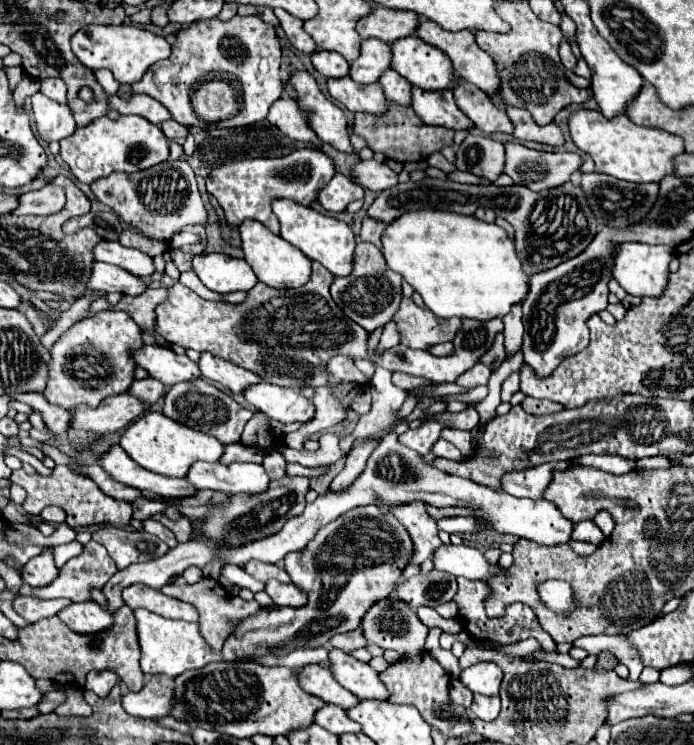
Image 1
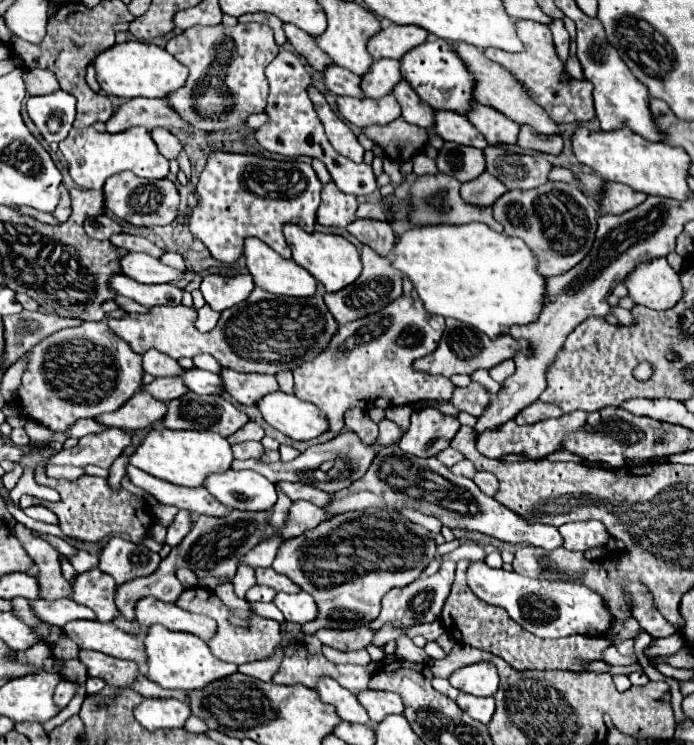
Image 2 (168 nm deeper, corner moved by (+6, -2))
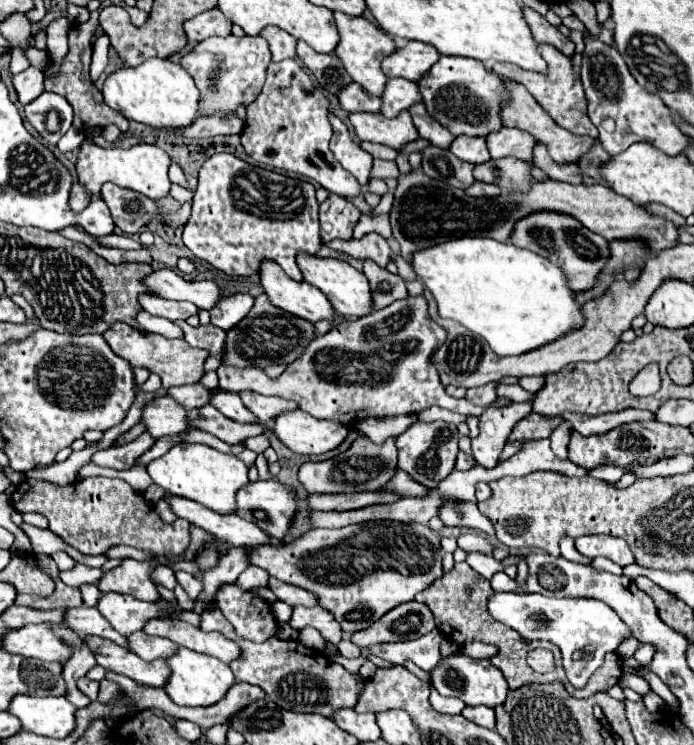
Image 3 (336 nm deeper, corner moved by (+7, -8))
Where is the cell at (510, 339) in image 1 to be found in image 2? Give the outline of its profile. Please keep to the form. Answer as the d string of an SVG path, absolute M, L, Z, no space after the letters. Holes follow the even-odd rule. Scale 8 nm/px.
M505 359L505 361L499 363L497 367L491 367L489 373L491 373L491 377L493 377L499 385L503 385L505 379L515 373L515 361L513 361L513 359Z

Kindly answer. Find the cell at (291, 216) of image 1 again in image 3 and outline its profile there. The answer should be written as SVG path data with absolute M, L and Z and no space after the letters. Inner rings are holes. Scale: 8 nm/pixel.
M298 255L298 265L302 269L304 281L318 287L328 301L332 303L332 307L336 309L338 315L346 317L346 319L360 319L366 317L374 311L374 303L372 303L372 291L370 291L370 283L366 279L364 273L356 271L350 263L340 261L340 259L322 259L322 257L310 257L310 255Z

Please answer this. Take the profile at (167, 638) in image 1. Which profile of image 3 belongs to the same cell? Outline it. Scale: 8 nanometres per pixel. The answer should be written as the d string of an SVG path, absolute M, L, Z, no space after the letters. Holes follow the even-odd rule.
M178 649L178 653L168 659L168 665L172 669L172 675L170 675L170 681L166 685L166 693L176 705L182 705L182 707L214 705L236 683L236 677L234 677L228 663L222 663L214 657L206 657L202 653L194 653L190 649Z

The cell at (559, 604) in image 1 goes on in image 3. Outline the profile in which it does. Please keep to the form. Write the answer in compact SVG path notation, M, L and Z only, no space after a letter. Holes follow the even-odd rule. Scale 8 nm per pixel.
M494 593L488 601L490 615L518 631L528 641L550 641L562 654L562 667L566 671L568 681L582 689L590 675L604 663L604 655L608 651L616 651L618 645L632 637L630 627L602 601L586 601L586 599L572 599L572 597L542 597L540 593L534 595L516 595L516 593ZM588 651L588 655L582 655Z

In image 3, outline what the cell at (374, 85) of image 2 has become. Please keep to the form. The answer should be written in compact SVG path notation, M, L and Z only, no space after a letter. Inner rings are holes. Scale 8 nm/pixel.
M390 79L386 93L382 95L382 113L388 119L398 117L402 111L408 111L412 105L422 103L418 85L406 79Z

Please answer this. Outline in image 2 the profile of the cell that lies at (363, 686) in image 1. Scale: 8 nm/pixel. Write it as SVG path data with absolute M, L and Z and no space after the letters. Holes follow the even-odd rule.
M363 689L357 693L359 703L363 703L365 711L369 713L371 723L377 723L383 719L383 715L391 713L403 713L403 703L399 695L389 693L389 691L373 691L373 689Z

